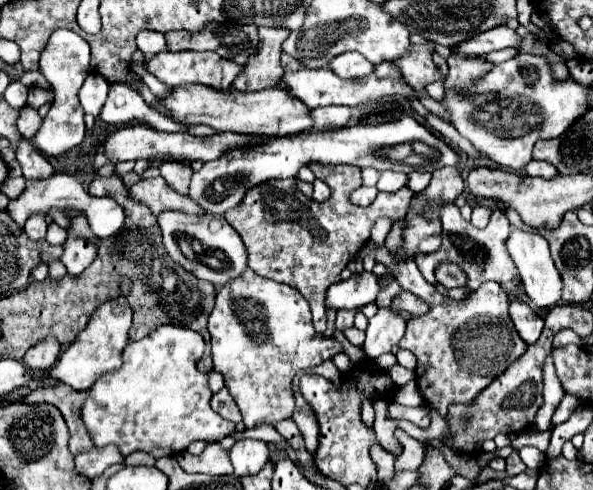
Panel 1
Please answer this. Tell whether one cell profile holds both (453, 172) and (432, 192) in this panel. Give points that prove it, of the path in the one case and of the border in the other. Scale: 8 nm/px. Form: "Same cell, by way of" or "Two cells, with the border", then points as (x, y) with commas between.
Same cell, by way of (445, 182)

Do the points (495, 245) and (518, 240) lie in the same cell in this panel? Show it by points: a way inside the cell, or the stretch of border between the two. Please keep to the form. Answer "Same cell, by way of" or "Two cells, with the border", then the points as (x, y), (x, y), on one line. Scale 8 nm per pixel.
Two cells, with the border (511, 229), (506, 242), (506, 248), (511, 259), (513, 259), (513, 263), (515, 263), (515, 267), (519, 270), (521, 290)

